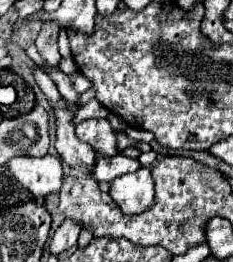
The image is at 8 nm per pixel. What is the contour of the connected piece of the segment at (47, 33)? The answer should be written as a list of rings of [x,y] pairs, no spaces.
[[[43,24],[37,40],[35,40],[35,46],[41,54],[41,58],[47,62],[47,66],[51,70],[61,70],[59,64],[61,64],[61,54],[59,54],[59,48],[57,48],[57,26],[49,26],[49,24]]]

